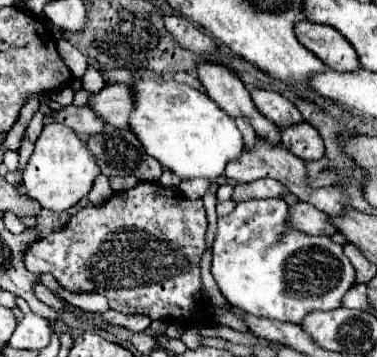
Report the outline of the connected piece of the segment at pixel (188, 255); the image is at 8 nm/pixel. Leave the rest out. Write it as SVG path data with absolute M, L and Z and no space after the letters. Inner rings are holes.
M138 182L138 184L136 184L134 188L130 188L130 190L114 192L104 204L98 204L98 206L88 204L88 206L84 206L80 212L76 212L76 214L70 218L70 222L68 222L62 230L52 232L50 236L34 242L34 244L28 248L26 258L24 258L26 268L28 268L30 272L34 272L34 274L44 274L44 272L46 272L46 274L52 274L62 288L66 288L66 290L70 290L70 292L74 292L74 294L88 294L88 292L102 294L102 296L106 296L108 306L110 306L112 310L122 312L122 314L146 314L146 316L150 316L152 320L156 320L156 318L176 320L176 316L178 316L182 322L188 322L188 324L192 324L192 320L194 320L194 322L200 322L200 320L204 318L204 308L202 308L202 304L198 304L196 300L198 300L200 290L202 290L202 282L200 282L200 258L202 258L202 254L204 254L204 250L206 250L206 240L204 240L204 236L206 236L206 224L208 224L208 222L206 222L206 210L204 210L202 200L188 200L188 198L184 198L184 196L182 196L178 190L174 190L174 188L164 188L164 186L154 186L154 184L160 184L160 182Z

